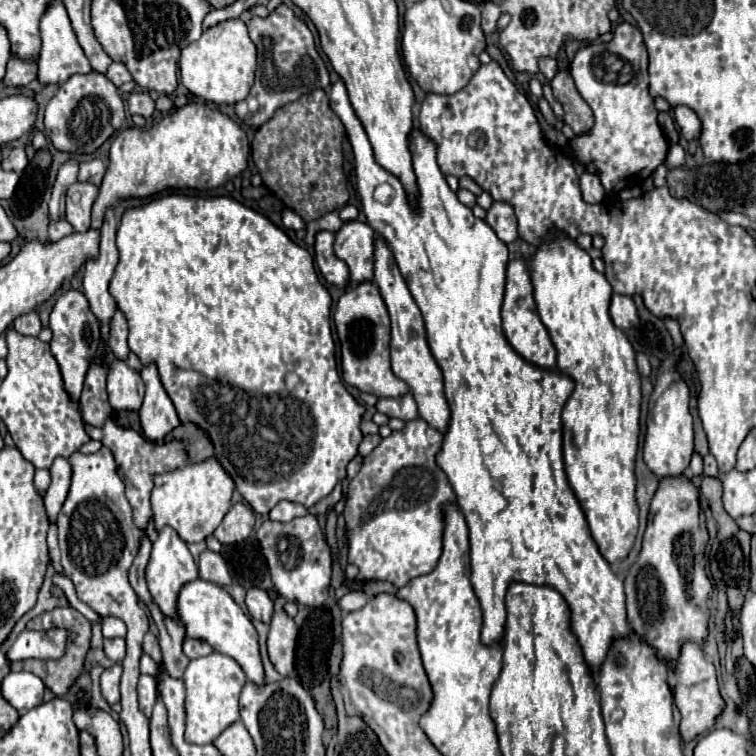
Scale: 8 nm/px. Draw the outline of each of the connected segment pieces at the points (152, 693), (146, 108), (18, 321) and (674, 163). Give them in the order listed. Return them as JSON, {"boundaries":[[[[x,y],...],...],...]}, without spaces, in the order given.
{"boundaries":[[[[141,676],[139,684],[137,684],[137,692],[139,692],[139,708],[149,718],[151,710],[155,706],[155,700],[157,700],[155,678],[153,676]]],[[[131,92],[129,98],[129,112],[131,114],[141,114],[143,118],[149,118],[155,110],[155,102],[147,92]]],[[[27,312],[13,320],[13,328],[25,336],[37,336],[41,332],[41,320],[39,320],[37,312]]],[[[673,144],[671,150],[669,150],[669,156],[665,160],[665,166],[671,170],[671,168],[683,166],[683,162],[685,162],[685,150],[679,144]]]]}

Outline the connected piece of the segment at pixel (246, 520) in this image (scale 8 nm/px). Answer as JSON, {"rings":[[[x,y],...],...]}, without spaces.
{"rings":[[[239,502],[239,504],[233,504],[231,510],[225,514],[223,522],[215,530],[215,538],[221,544],[237,544],[249,538],[253,526],[255,526],[253,510],[247,504]]]}

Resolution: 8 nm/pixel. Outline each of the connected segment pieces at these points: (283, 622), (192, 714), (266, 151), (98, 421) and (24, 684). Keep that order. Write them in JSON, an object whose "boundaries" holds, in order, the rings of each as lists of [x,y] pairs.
{"boundaries":[[[[285,610],[275,612],[271,626],[269,626],[267,650],[269,650],[269,658],[275,666],[275,670],[283,676],[293,672],[295,642],[297,642],[297,626],[295,626],[293,618],[289,618],[285,614]]],[[[211,652],[201,658],[193,658],[185,670],[183,684],[187,690],[187,730],[185,740],[191,744],[211,744],[227,726],[239,720],[239,694],[247,682],[241,666],[219,652]]],[[[315,90],[279,108],[271,120],[257,130],[251,154],[265,186],[269,186],[287,208],[311,222],[343,208],[349,200],[343,176],[343,136],[343,124],[329,108],[329,96],[323,90]]],[[[91,364],[79,400],[83,420],[93,426],[101,426],[107,420],[107,416],[113,412],[105,392],[105,378],[107,378],[107,368],[99,364]]],[[[9,672],[1,682],[1,692],[3,698],[21,712],[35,708],[43,702],[45,684],[33,672]]]]}

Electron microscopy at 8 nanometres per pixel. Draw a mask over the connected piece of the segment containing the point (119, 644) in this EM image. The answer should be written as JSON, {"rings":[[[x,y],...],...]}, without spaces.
{"rings":[[[113,638],[113,640],[103,640],[103,652],[107,658],[113,662],[121,662],[125,656],[125,640],[123,638]]]}

